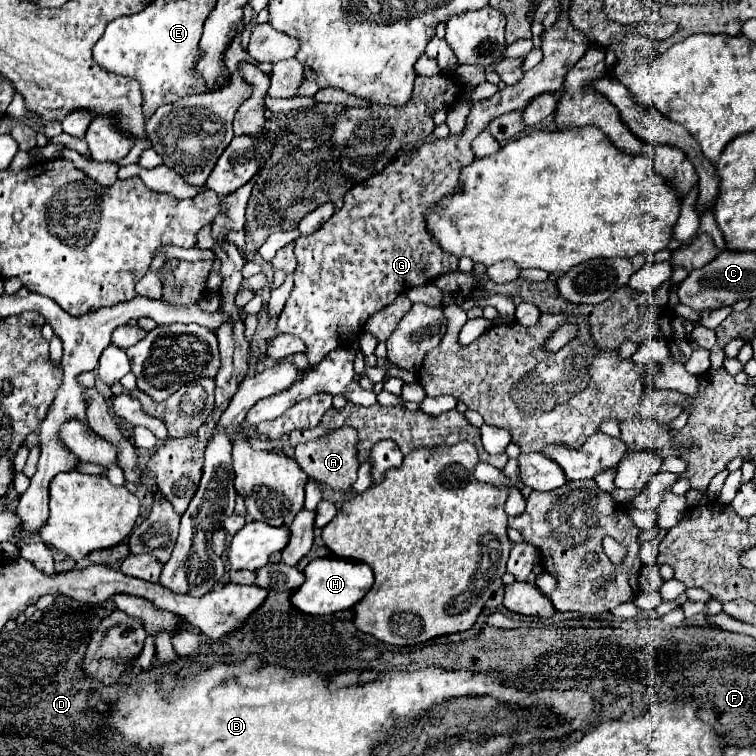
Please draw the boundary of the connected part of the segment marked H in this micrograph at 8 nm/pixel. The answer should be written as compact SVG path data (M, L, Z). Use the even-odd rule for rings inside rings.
M318 558L312 560L304 570L304 584L298 588L298 592L292 594L292 600L296 608L302 608L302 612L310 612L312 616L318 614L334 614L340 610L348 610L356 606L366 592L374 584L374 572L364 562L352 562L344 558Z

